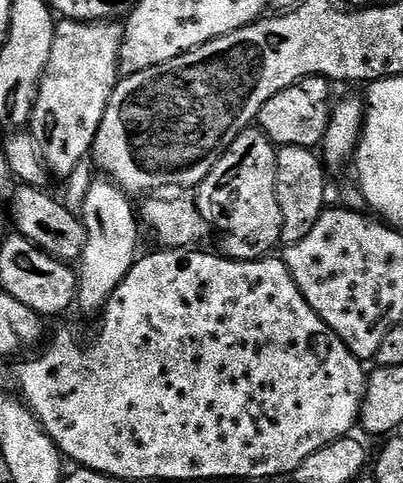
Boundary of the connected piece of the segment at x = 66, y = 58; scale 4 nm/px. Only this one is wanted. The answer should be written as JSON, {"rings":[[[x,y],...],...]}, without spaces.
{"rings":[[[61,19],[55,30],[54,43],[50,48],[50,56],[47,58],[47,64],[44,67],[43,76],[40,79],[39,92],[32,106],[31,118],[28,123],[28,130],[39,146],[40,154],[44,159],[45,167],[53,177],[60,177],[60,180],[66,180],[70,174],[74,172],[74,168],[78,166],[78,162],[89,157],[92,146],[96,140],[97,132],[100,129],[102,118],[105,116],[106,106],[113,90],[120,81],[119,57],[120,57],[120,40],[123,36],[123,25],[117,21],[79,21]]]}

